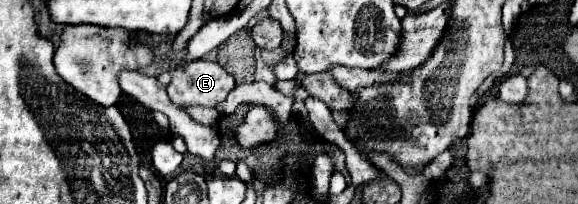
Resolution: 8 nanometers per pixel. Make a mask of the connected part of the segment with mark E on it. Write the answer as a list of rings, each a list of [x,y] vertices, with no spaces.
[[[168,59],[164,67],[172,73],[168,95],[176,107],[216,107],[236,85],[234,77],[228,71],[224,71],[218,63],[210,63],[204,59],[198,59],[184,69],[180,69],[176,61]]]

